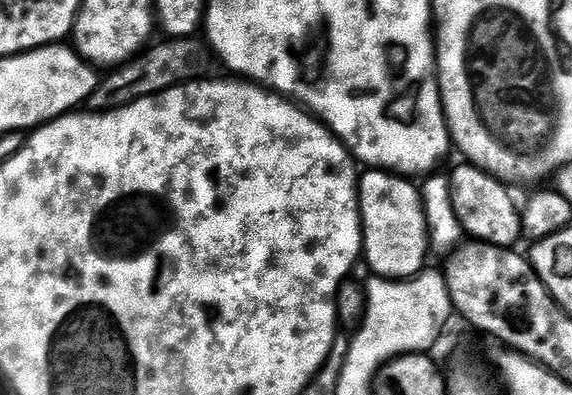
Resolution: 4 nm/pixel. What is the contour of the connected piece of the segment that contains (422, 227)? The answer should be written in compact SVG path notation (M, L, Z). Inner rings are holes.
M367 171L358 178L359 217L363 221L365 265L376 277L406 279L422 273L428 264L429 238L423 195L418 184L390 171ZM427 261L427 262L426 262Z

